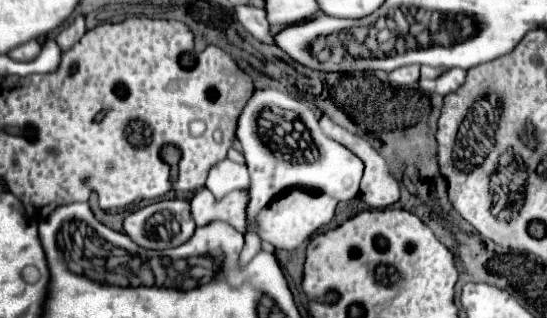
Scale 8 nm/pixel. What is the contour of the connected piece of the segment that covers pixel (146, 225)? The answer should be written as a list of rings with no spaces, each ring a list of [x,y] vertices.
[[[162,200],[130,214],[124,220],[124,230],[136,244],[142,244],[144,248],[152,250],[164,250],[164,248],[176,248],[186,240],[190,240],[190,236],[196,230],[196,224],[190,214],[190,204],[186,200]]]

